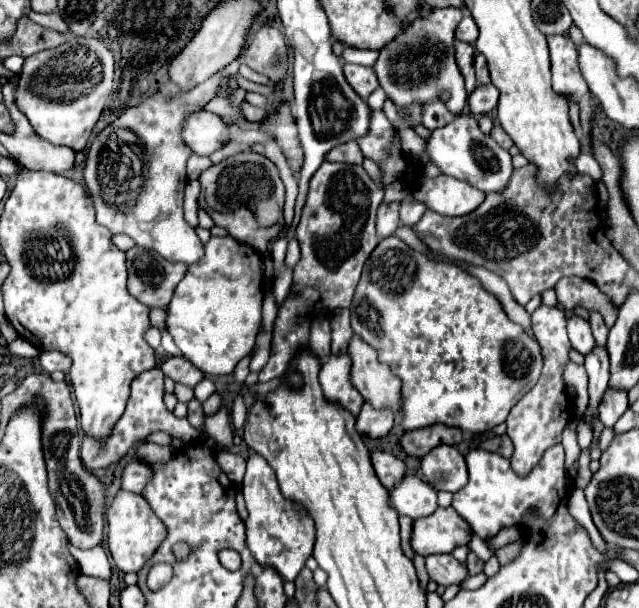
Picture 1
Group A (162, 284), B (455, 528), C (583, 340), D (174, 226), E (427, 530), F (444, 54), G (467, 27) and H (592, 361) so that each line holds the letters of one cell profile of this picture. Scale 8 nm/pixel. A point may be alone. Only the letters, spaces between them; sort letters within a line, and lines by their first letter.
A
B E
C
D
F
G
H

